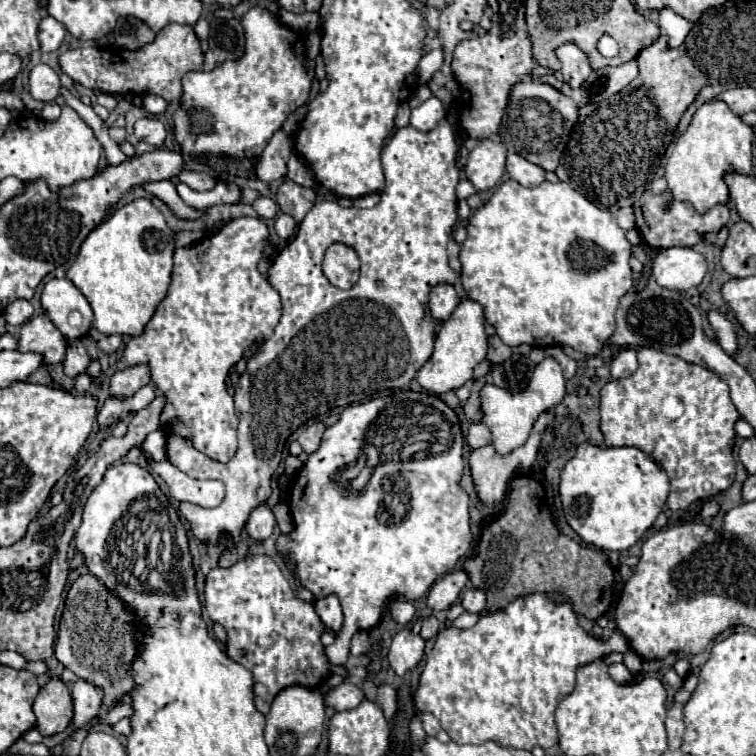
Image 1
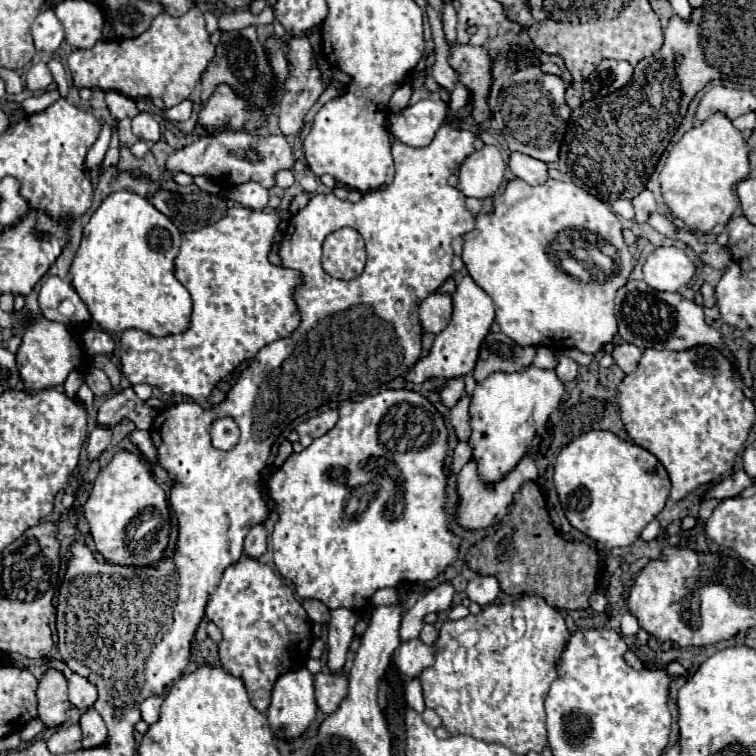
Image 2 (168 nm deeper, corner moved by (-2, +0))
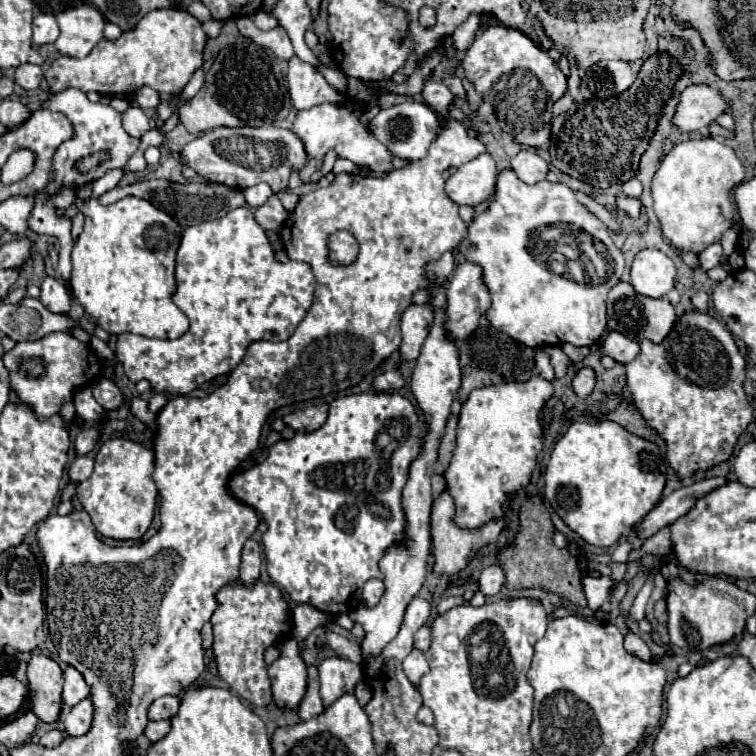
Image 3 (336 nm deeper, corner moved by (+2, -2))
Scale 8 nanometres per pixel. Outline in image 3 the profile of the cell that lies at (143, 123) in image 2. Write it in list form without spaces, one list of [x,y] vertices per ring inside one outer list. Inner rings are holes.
[[[128,107],[128,111],[122,115],[122,125],[128,135],[142,137],[146,131],[150,131],[150,119],[140,107]]]

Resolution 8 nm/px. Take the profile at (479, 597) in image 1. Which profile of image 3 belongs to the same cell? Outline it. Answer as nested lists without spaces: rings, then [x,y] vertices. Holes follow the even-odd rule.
[[[490,565],[486,567],[482,573],[480,573],[480,579],[478,579],[478,589],[480,593],[484,593],[486,597],[494,597],[498,595],[500,587],[504,585],[504,573],[498,565]]]

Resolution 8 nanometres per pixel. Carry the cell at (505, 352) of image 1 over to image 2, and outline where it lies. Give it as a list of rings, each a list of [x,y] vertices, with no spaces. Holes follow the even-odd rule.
[[[490,331],[482,341],[480,355],[472,375],[476,383],[480,383],[496,371],[504,371],[504,373],[524,371],[530,367],[534,353],[536,353],[534,347],[520,347],[504,333]]]

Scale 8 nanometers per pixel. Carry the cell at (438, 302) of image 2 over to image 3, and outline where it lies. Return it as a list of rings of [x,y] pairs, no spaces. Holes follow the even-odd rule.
[[[410,305],[402,315],[402,345],[400,355],[402,359],[418,359],[420,349],[430,333],[430,327],[434,325],[434,305]]]

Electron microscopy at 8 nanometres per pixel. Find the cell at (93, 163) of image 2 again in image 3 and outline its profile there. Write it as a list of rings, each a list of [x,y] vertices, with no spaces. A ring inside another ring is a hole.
[[[64,187],[52,197],[52,203],[56,203],[56,207],[60,209],[68,209],[74,201],[76,201],[76,191],[72,187]]]

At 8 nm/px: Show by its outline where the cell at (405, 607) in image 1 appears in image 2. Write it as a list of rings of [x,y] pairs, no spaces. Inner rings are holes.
[[[390,587],[388,589],[378,589],[372,595],[370,603],[374,607],[380,607],[380,605],[396,605],[398,603],[398,593],[396,593],[396,589],[390,589]]]

